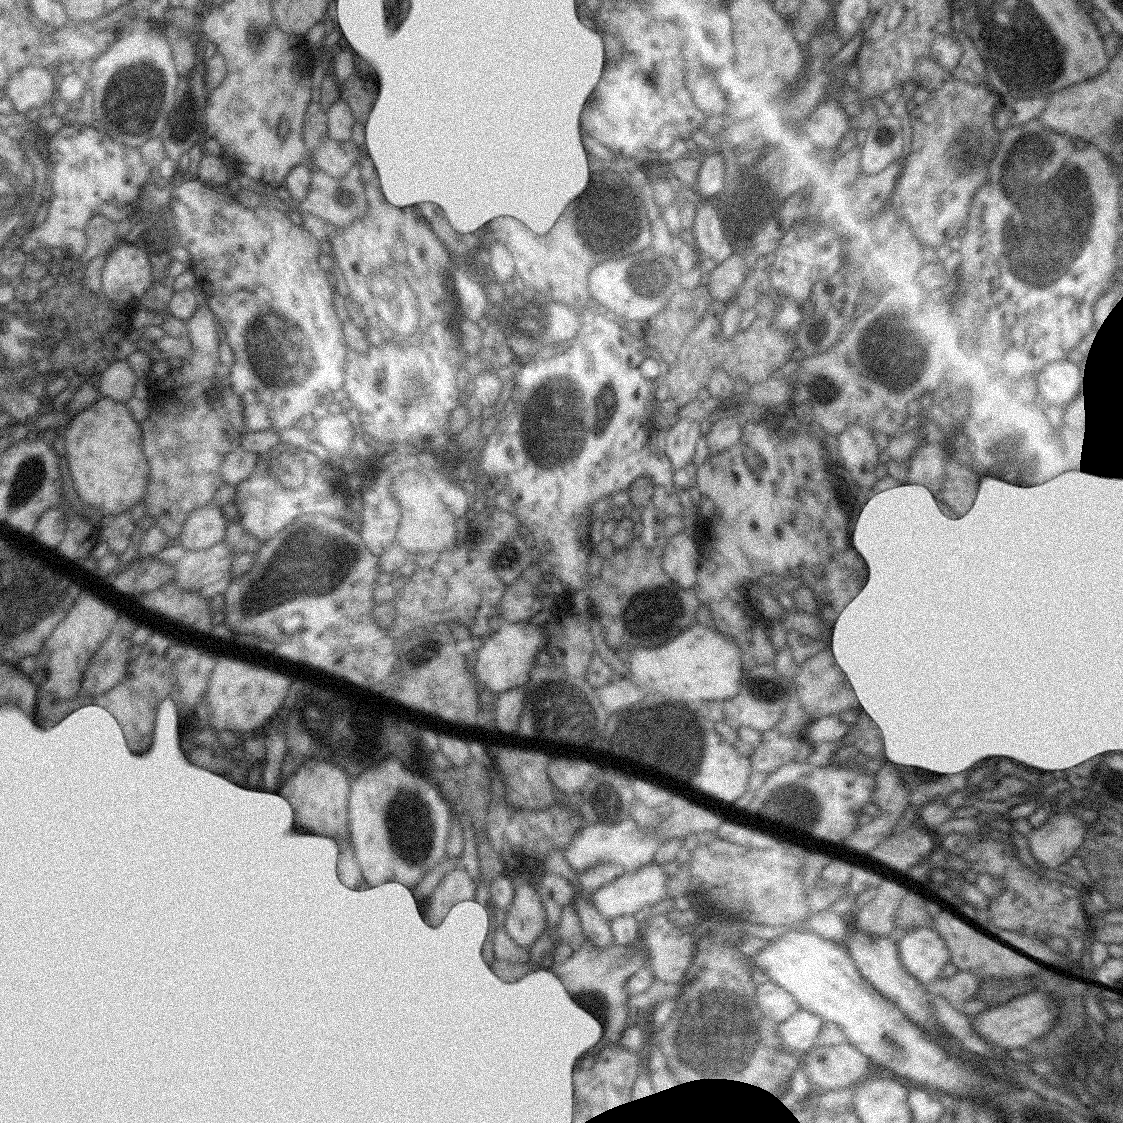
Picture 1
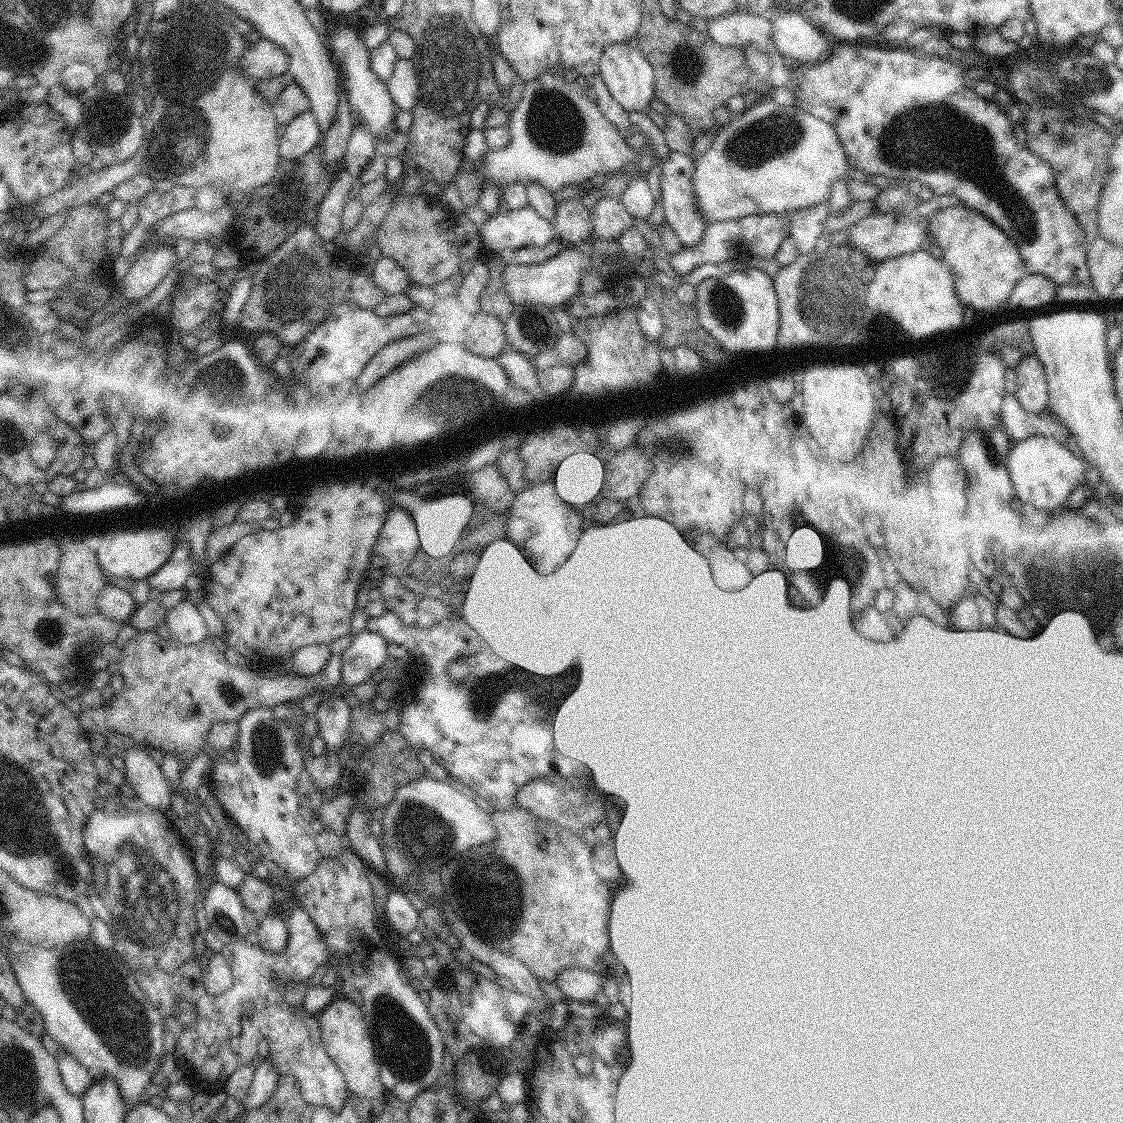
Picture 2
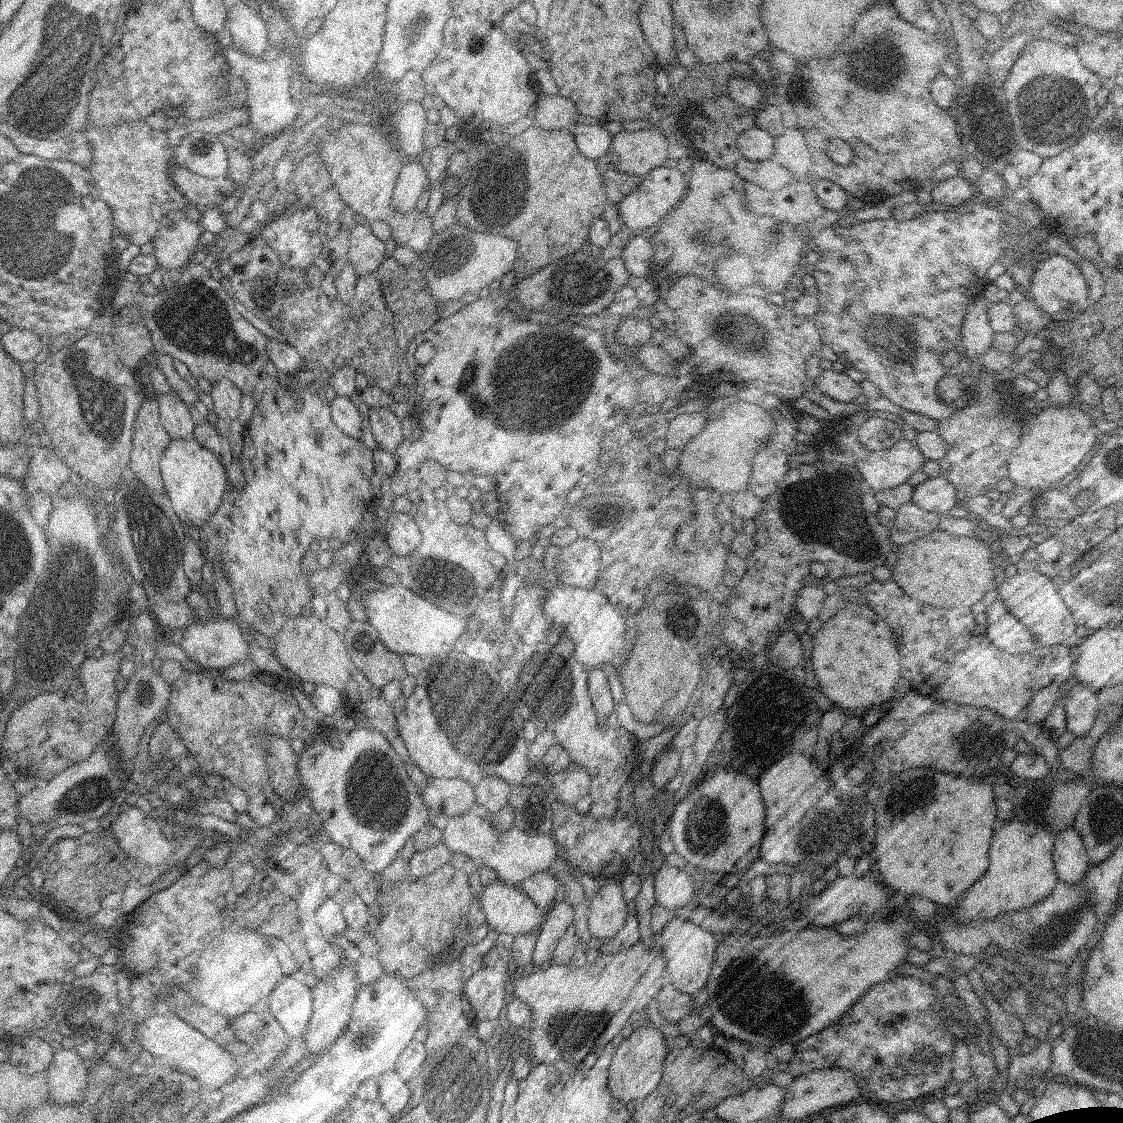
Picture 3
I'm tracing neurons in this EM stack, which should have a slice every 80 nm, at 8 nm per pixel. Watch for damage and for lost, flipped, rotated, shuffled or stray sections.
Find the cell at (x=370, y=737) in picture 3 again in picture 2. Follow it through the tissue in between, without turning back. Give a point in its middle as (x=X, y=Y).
(x=337, y=348)

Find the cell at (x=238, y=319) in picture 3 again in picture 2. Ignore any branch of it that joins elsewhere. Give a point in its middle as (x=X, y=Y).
(x=172, y=688)

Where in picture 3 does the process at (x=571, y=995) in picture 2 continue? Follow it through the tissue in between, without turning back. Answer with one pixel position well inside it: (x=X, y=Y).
(x=592, y=141)

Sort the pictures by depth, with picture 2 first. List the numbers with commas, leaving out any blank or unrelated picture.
2, 1, 3

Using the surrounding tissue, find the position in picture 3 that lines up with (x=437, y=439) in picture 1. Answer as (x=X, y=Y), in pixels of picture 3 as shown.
(x=711, y=369)

